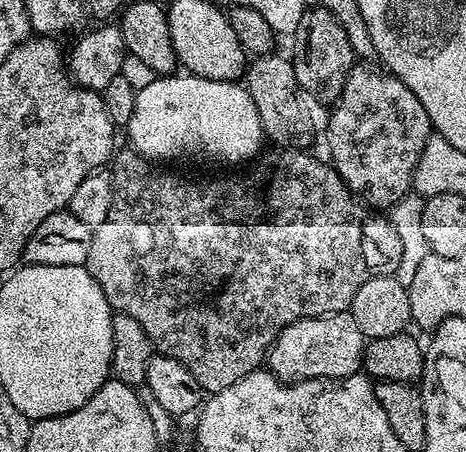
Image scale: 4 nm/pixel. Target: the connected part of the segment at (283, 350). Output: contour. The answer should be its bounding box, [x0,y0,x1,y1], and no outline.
[267,313,366,382]

